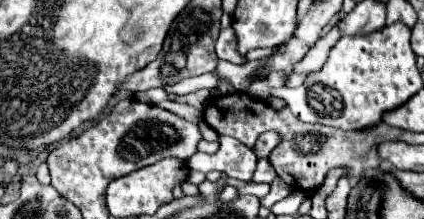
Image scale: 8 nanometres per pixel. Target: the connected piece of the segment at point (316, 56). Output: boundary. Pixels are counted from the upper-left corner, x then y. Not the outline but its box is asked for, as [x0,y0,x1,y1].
[293,23,341,73]

